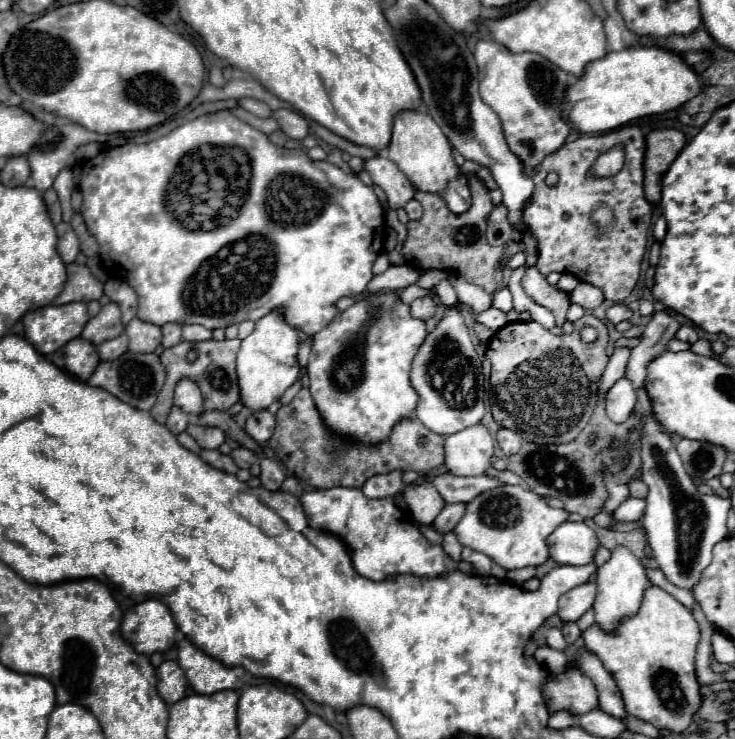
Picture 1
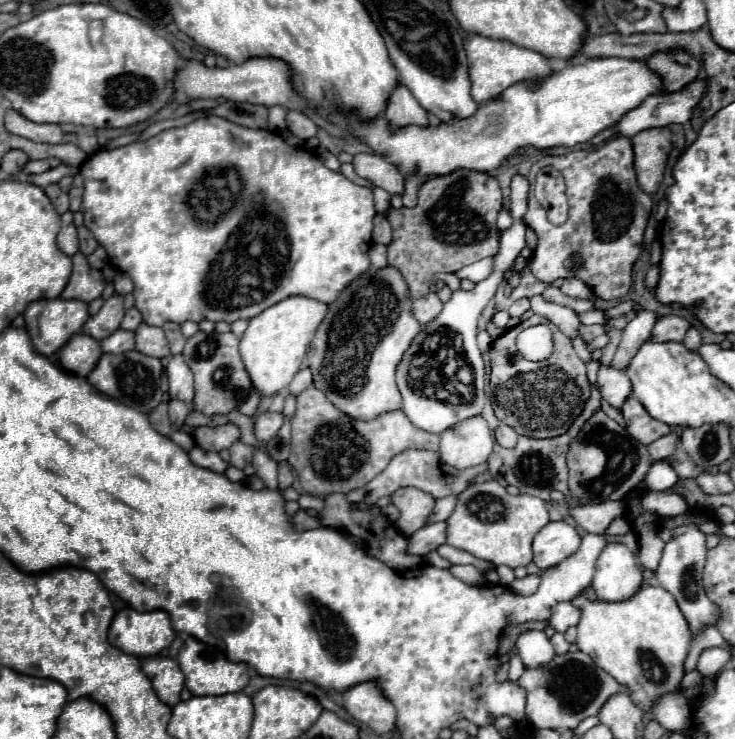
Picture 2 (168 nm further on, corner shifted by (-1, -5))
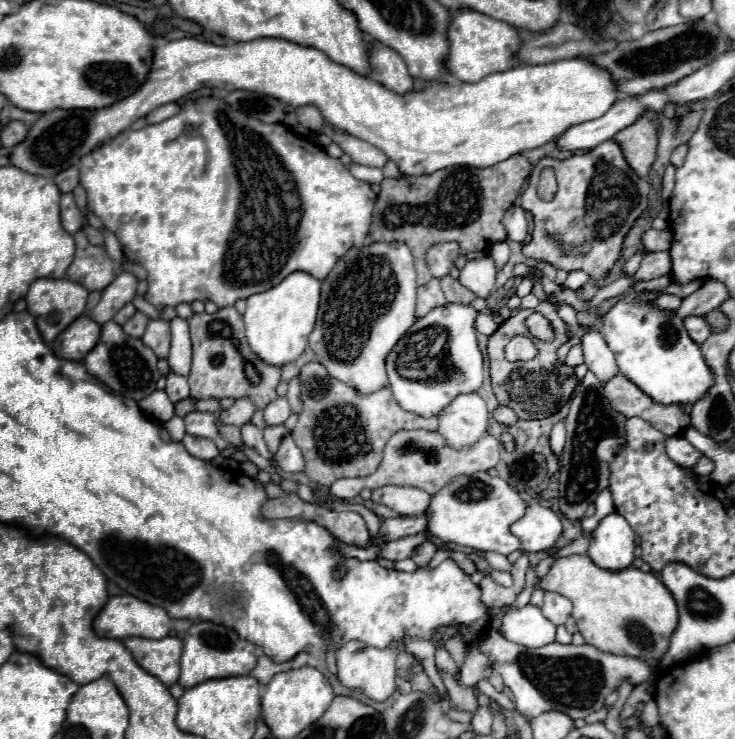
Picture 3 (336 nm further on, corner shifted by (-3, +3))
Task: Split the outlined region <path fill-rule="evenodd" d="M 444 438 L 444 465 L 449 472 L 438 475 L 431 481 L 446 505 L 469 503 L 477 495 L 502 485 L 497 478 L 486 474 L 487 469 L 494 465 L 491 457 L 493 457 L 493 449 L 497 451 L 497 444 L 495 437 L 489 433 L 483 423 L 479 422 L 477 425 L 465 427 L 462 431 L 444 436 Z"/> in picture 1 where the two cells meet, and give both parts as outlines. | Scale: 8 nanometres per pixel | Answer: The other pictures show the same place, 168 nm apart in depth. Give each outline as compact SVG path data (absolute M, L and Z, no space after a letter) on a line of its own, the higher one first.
M483 423L465 427L462 431L444 436L444 465L452 475L471 477L486 474L487 469L494 465L491 461L493 449L497 451L495 437L489 433Z
M446 473L434 477L431 481L446 505L469 503L477 495L502 485L497 478L487 474L463 477Z

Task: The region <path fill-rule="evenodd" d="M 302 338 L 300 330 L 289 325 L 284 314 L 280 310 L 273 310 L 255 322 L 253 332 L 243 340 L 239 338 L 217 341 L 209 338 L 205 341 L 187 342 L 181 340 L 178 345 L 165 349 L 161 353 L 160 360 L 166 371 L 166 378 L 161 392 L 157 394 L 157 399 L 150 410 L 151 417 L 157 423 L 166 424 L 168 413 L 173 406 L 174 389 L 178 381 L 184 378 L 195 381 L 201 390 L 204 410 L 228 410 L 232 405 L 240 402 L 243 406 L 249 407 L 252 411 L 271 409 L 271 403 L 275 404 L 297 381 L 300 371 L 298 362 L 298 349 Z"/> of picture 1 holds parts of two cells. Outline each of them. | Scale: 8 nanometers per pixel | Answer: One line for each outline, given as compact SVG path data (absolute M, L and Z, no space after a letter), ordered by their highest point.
M273 310L255 322L253 332L248 337L241 340L240 349L236 358L236 373L240 390L240 399L243 406L249 407L252 411L271 409L271 403L275 404L284 395L285 390L289 389L297 381L300 371L298 362L298 349L302 338L300 330L289 325L284 314L280 310Z
M209 338L205 341L187 342L181 340L178 345L165 349L160 360L166 371L166 378L161 392L150 410L151 417L157 423L166 424L168 413L173 406L174 389L178 381L184 378L195 381L201 390L204 410L228 410L232 405L241 402L236 358L240 349L239 338L217 341Z

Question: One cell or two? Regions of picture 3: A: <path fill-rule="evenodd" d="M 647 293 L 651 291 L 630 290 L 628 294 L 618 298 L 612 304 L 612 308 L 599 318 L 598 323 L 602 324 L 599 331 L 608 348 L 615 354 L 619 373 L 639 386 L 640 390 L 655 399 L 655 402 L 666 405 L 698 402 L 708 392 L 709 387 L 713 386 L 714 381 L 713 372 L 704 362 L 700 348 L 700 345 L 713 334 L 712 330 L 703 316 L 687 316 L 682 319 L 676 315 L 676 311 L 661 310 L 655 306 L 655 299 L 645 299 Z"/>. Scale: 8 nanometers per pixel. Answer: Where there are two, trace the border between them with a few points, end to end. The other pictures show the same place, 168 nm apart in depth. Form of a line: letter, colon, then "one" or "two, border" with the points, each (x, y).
A: two, border (683, 319), (682, 322), (687, 334), (699, 345)

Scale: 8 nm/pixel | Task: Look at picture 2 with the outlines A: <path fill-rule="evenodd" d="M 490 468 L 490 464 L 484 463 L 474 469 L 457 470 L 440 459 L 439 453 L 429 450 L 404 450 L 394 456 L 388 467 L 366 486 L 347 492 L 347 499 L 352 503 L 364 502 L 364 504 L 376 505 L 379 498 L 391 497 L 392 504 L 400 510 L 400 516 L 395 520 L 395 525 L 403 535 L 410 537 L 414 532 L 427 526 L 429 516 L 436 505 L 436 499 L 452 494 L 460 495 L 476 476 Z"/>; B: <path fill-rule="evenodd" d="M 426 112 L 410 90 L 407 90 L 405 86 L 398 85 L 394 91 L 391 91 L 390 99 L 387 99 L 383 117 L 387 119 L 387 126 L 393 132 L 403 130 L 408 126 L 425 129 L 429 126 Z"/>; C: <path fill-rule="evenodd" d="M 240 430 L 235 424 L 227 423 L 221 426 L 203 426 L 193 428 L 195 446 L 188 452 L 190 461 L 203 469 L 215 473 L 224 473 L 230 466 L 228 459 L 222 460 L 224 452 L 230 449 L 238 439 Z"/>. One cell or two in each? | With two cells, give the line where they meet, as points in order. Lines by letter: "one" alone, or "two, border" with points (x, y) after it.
A: two, border (391, 497), (398, 489), (405, 486), (413, 486), (428, 491), (436, 498)
B: one
C: two, border (195, 445), (197, 444), (209, 451), (221, 453)

